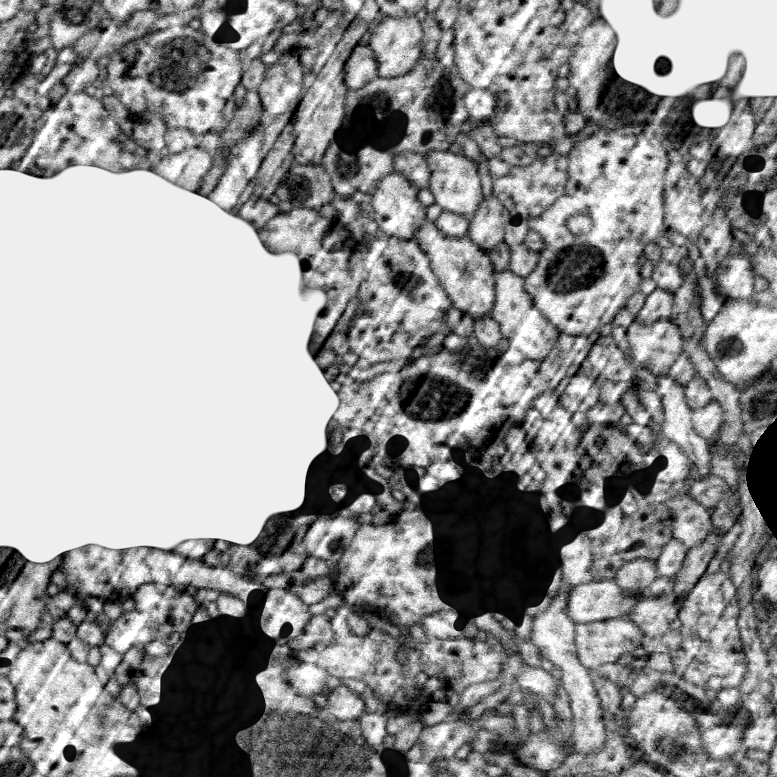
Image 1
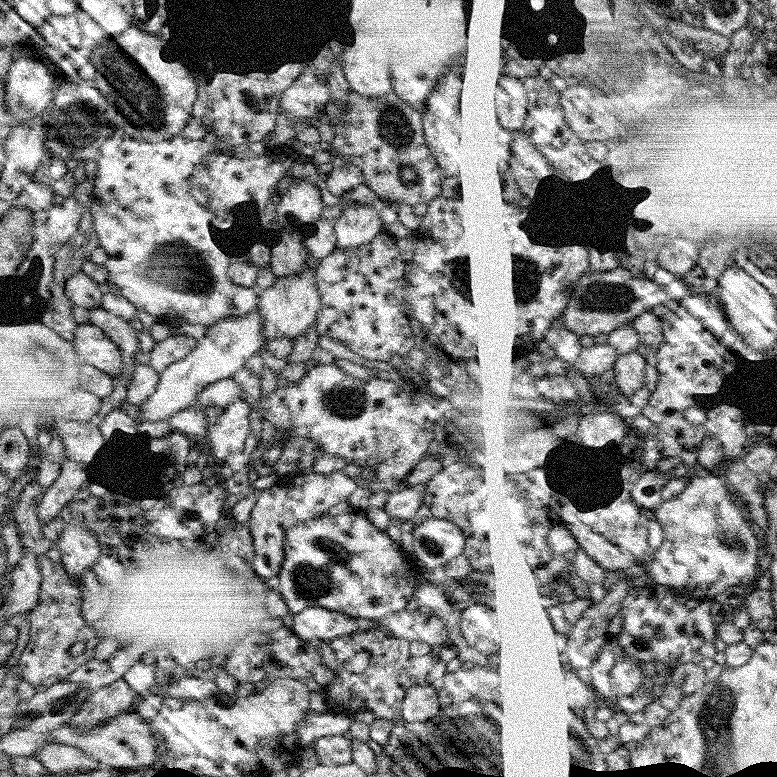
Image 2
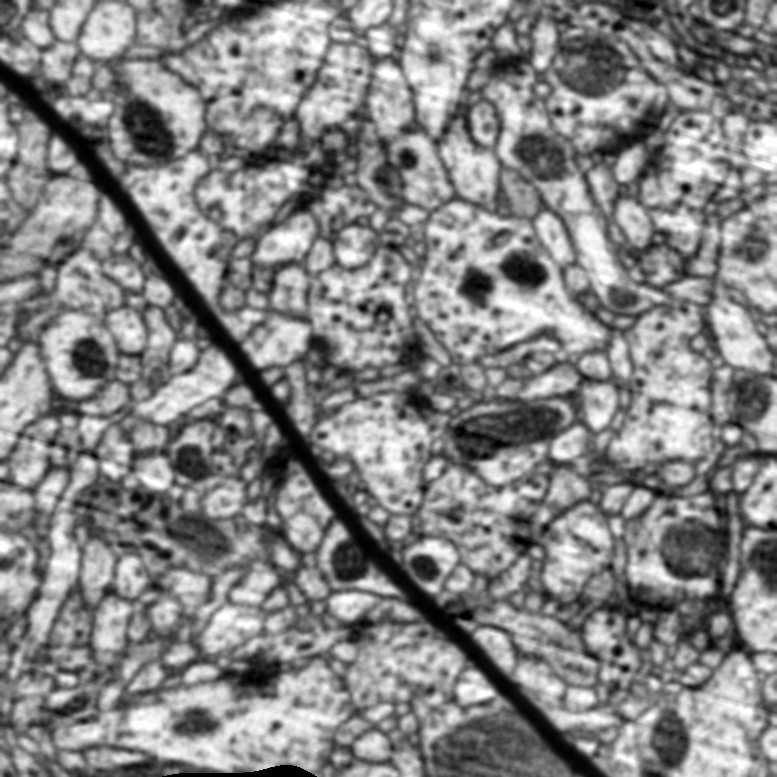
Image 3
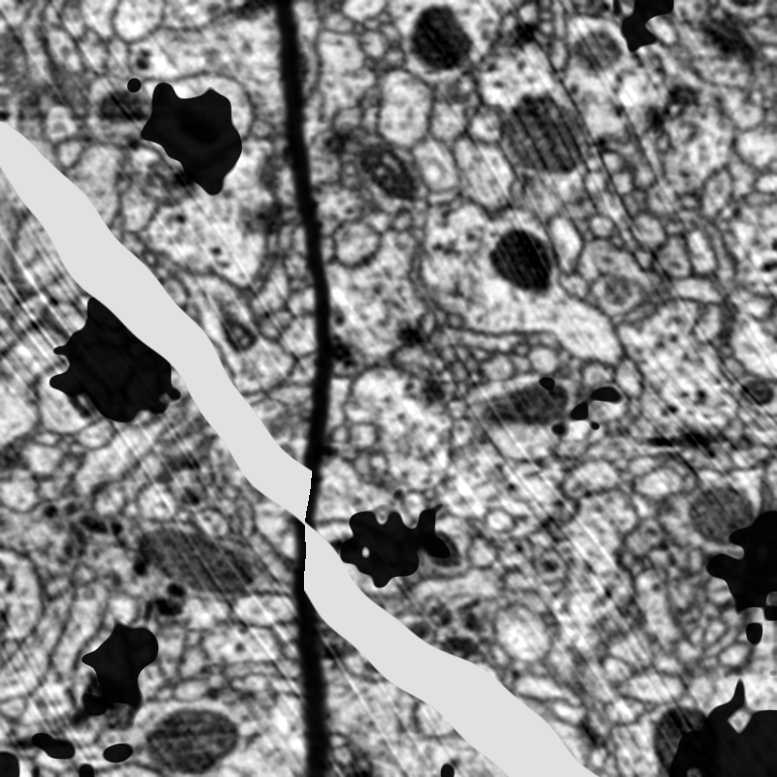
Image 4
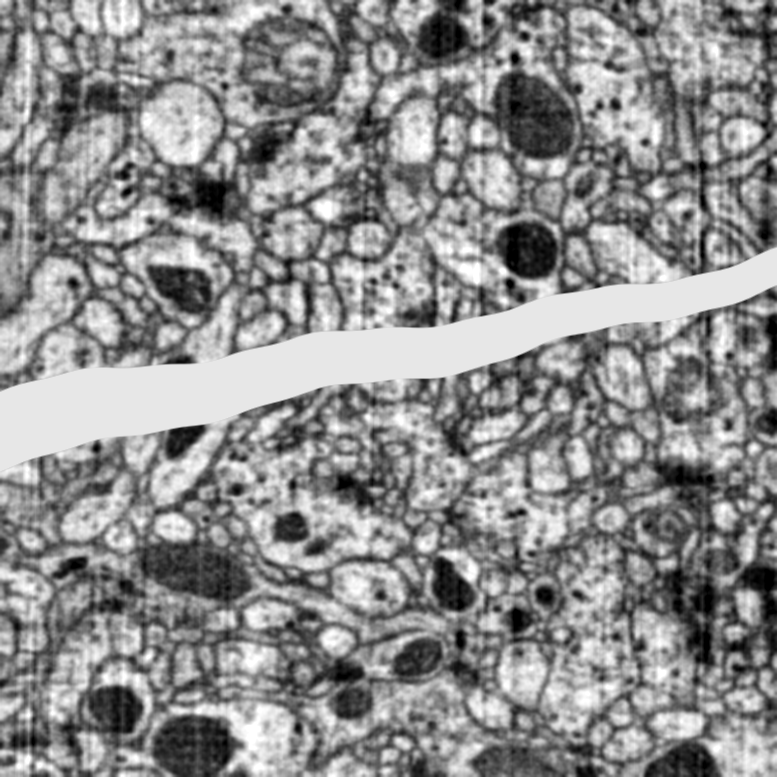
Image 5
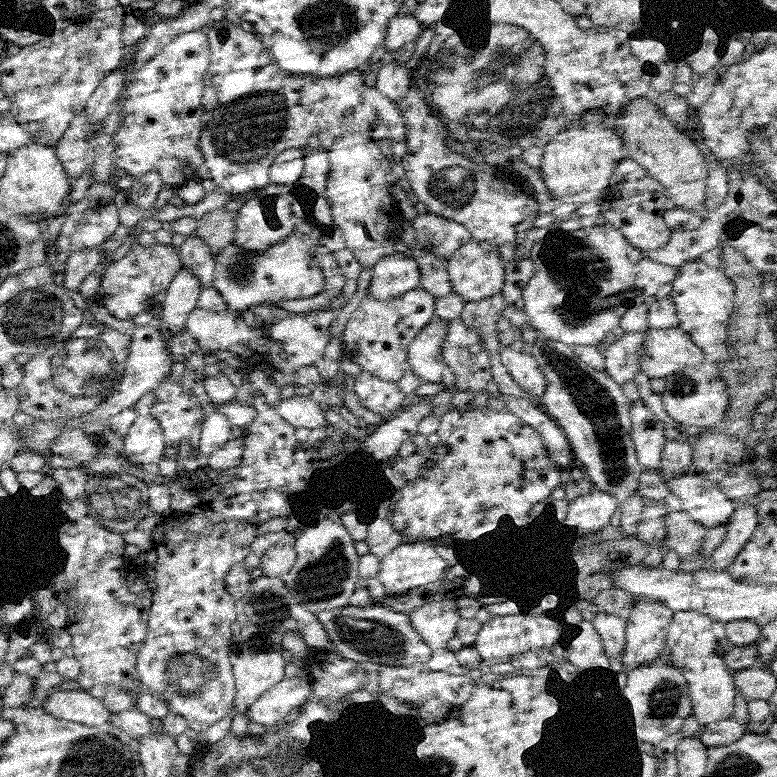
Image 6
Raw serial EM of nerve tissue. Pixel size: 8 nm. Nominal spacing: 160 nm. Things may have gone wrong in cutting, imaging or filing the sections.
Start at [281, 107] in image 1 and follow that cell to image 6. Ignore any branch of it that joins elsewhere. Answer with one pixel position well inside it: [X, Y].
[284, 169]

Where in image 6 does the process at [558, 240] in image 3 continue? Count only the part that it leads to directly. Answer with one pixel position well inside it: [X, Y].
[181, 296]

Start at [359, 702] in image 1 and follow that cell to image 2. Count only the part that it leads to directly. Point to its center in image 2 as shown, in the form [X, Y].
[422, 703]

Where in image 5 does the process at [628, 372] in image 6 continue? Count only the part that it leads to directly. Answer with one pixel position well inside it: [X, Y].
[131, 309]

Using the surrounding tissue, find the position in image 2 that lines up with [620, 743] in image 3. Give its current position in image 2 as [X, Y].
[676, 724]

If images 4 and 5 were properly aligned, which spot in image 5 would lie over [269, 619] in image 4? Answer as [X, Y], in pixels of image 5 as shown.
[261, 631]

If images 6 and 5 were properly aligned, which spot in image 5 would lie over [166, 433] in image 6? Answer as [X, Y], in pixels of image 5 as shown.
[615, 459]

